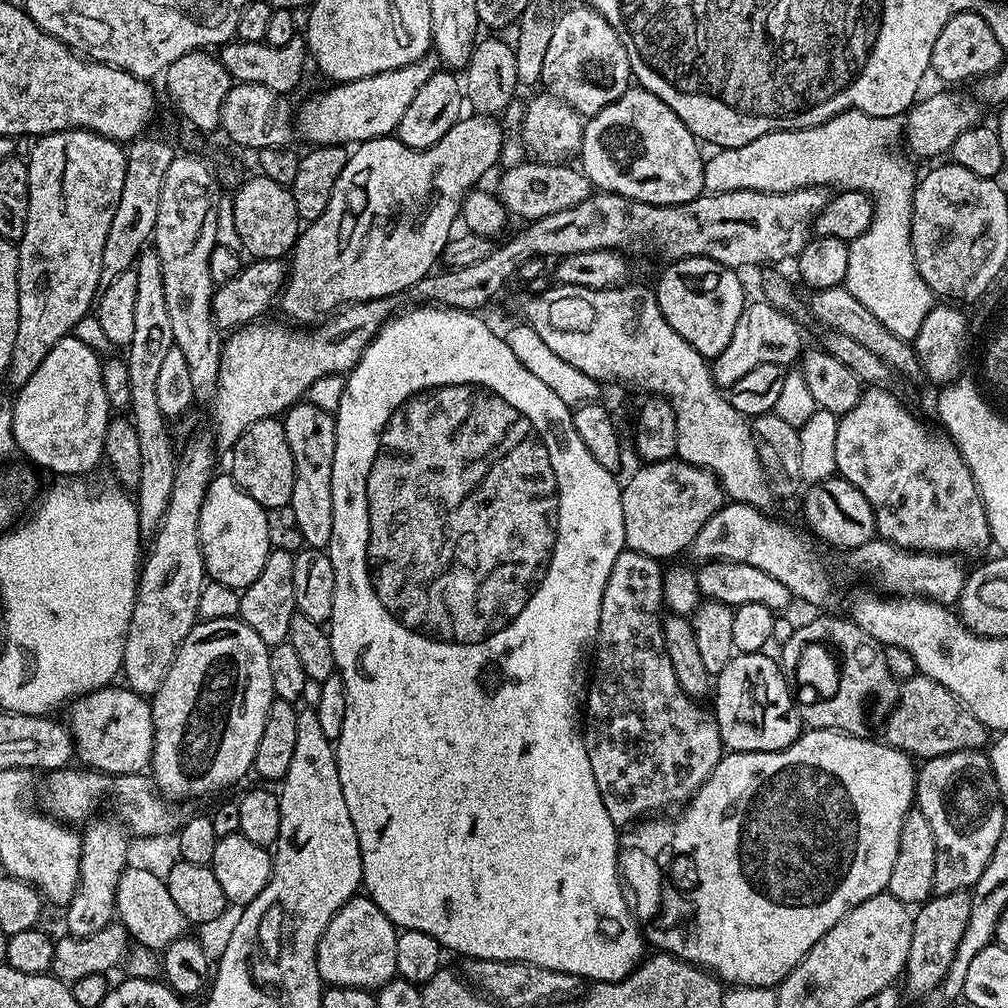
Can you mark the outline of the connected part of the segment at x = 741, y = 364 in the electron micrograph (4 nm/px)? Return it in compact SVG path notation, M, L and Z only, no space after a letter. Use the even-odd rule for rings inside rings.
M757 298L756 301L745 303L742 314L738 314L738 322L734 325L734 335L730 337L730 343L726 350L718 354L711 361L712 380L721 390L727 390L738 382L754 366L766 366L767 364L789 363L788 359L792 356L792 348L803 349L804 336L800 333L801 326L797 319L782 312L774 306L767 303L763 298Z

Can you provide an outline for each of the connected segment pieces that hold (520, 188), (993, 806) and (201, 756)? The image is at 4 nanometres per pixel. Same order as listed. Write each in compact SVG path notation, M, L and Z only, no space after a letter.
M518 163L502 172L504 177L500 180L498 197L513 217L521 216L524 222L546 218L550 214L570 210L570 206L578 206L578 202L586 202L586 198L593 195L594 189L588 177L579 167L571 168L571 163L528 163Z
M987 751L955 752L923 761L916 773L914 804L926 814L934 834L933 893L941 896L975 888L994 854L994 846L998 846L998 838L1002 838L1002 822L1006 818L1006 806L1000 801Z
M218 618L217 620L203 620L195 624L190 630L188 639L182 642L182 646L178 650L178 654L174 658L174 662L170 666L170 670L166 674L166 678L162 682L162 686L158 691L156 691L155 696L151 697L150 703L152 706L152 725L154 726L154 750L152 751L152 762L150 765L150 775L159 791L163 793L165 797L168 798L180 798L176 796L208 796L211 792L220 792L223 788L228 788L231 784L236 784L240 779L243 778L247 772L251 773L253 771L252 763L254 762L254 754L258 750L258 742L262 738L262 726L266 726L266 714L270 710L274 699L274 693L272 691L272 683L270 682L270 658L268 657L269 645L262 642L262 638L258 638L258 634L254 634L254 630L250 630L250 626L246 626L244 621L239 618Z

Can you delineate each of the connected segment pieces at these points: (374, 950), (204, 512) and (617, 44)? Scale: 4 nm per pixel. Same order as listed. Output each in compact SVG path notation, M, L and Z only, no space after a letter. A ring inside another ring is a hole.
M357 894L345 902L342 910L330 918L330 926L318 942L318 974L325 985L334 988L367 988L379 990L383 984L397 979L398 942L396 925L378 910L367 895Z
M213 475L204 495L198 522L204 571L209 581L243 590L252 585L258 574L262 574L262 566L266 566L270 551L266 534L267 517L266 509L238 487L231 475Z
M587 6L559 13L551 35L550 46L547 47L546 58L543 59L541 72L543 87L549 93L564 100L573 110L587 118L598 115L602 109L610 106L610 102L622 98L624 91L630 87L632 79L632 67L630 58L626 54L626 46L622 46L614 26L610 26L610 22L606 22L606 18L602 18L602 14L598 14Z

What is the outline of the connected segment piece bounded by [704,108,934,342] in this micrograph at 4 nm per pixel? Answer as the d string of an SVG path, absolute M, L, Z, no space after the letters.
M851 108L849 112L843 112L842 114L838 114L834 118L830 118L826 122L822 122L818 126L814 126L813 128L799 128L798 130L786 130L785 132L771 132L770 134L762 134L762 138L754 138L754 142L746 142L746 146L738 146L737 148L721 148L719 150L713 151L713 156L710 155L705 159L704 162L704 186L705 189L709 193L715 194L717 192L733 192L734 190L754 190L756 192L793 192L794 190L798 190L799 188L824 188L825 186L829 186L828 184L837 184L835 187L840 190L851 190L854 192L864 192L867 196L872 198L872 221L870 222L870 226L866 230L866 234L862 234L858 238L854 238L850 241L848 249L850 250L850 266L848 267L848 278L846 281L846 287L850 290L850 294L854 294L854 298L858 298L858 302L862 302L862 306L866 306L866 310L870 310L870 314L874 314L874 318L878 318L878 322L882 322L891 330L894 334L898 334L898 338L902 338L903 340L907 340L909 342L915 341L916 335L918 334L918 326L922 326L922 318L926 318L926 314L930 314L930 310L934 307L934 294L930 290L930 286L926 286L926 282L920 275L918 274L918 270L916 269L916 259L914 258L914 254L912 253L912 195L916 193L916 186L918 183L918 172L915 172L912 169L913 161L909 159L907 155L903 151L896 152L896 147L902 144L902 124L899 119L895 116L871 116L870 114L866 114L865 112L859 112L858 110L854 110Z

